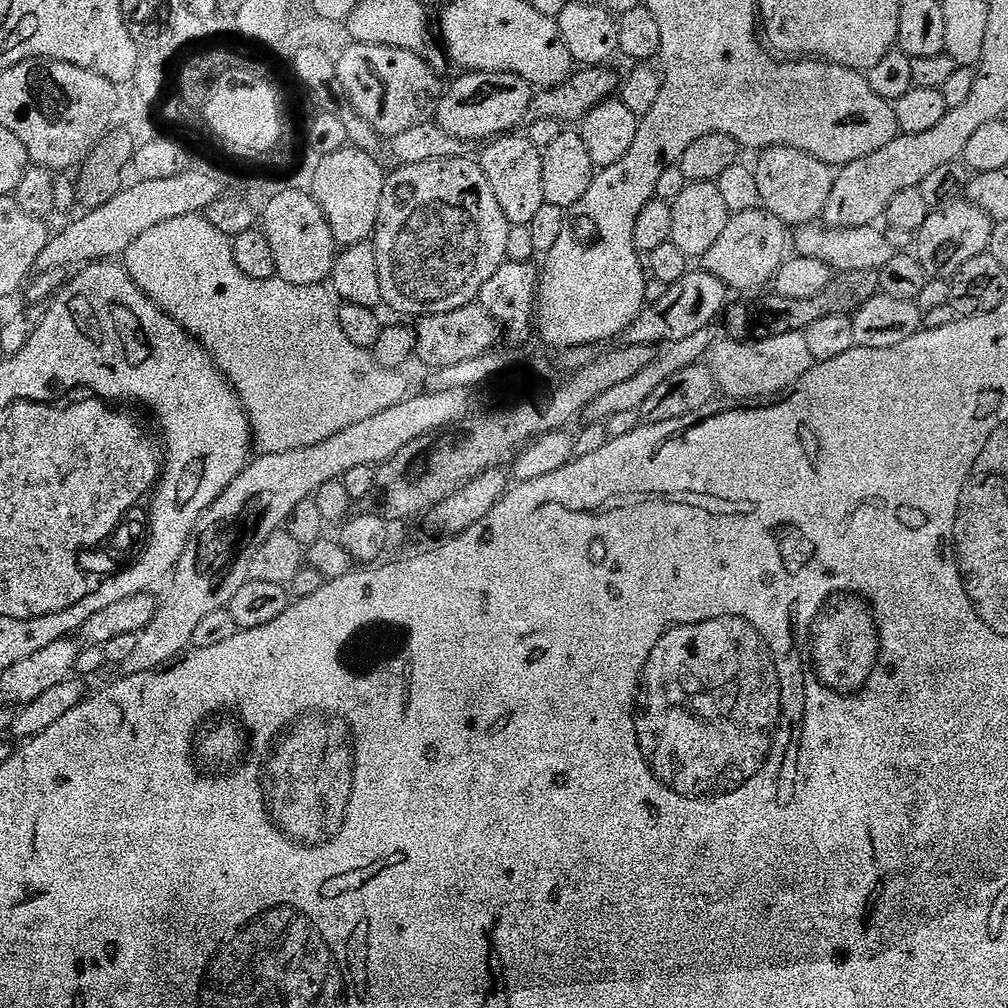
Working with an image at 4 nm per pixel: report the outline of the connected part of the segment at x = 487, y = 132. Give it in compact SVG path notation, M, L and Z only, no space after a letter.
M470 72L461 75L461 80L456 80L452 84L452 89L441 95L440 105L436 111L435 123L442 126L442 130L446 130L450 134L454 134L463 140L473 142L491 141L497 136L511 133L520 123L525 123L528 115L528 107L532 105L534 89L522 78L518 78L514 74L506 74L505 72Z

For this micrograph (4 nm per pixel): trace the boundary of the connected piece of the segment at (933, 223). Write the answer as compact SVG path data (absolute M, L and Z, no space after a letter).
M961 198L943 208L929 211L926 222L922 222L916 233L914 254L922 262L922 270L930 278L951 281L962 266L972 258L987 253L992 247L994 221L978 204Z

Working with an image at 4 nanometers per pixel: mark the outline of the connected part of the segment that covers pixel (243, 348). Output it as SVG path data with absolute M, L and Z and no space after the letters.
M203 215L170 218L170 222L162 222L158 226L153 226L151 230L146 230L146 234L142 234L142 238L138 238L138 242L129 246L122 260L128 273L132 275L134 283L166 315L173 316L185 328L210 353L212 360L228 377L232 388L242 402L242 406L248 411L248 421L252 423L252 443L255 451L261 456L282 454L286 450L302 450L306 446L318 446L318 442L326 442L326 438L330 438L342 430L347 430L350 426L355 426L357 422L362 422L382 410L390 410L390 406L402 402L409 395L408 380L403 376L405 374L403 371L382 366L372 357L369 349L354 346L354 342L350 342L350 338L346 338L345 332L342 331L337 301L324 284L312 284L307 288L306 286L287 284L285 280L279 278L274 280L246 278L246 274L242 274L242 270L238 270L238 262L234 258L231 239L223 236L218 230L214 230L214 226L210 226L210 222L204 219Z

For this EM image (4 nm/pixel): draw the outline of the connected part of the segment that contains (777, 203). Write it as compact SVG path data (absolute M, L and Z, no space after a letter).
M766 148L759 156L754 171L764 211L777 216L786 226L811 225L819 221L826 210L826 202L830 202L833 169L818 158L793 148Z

